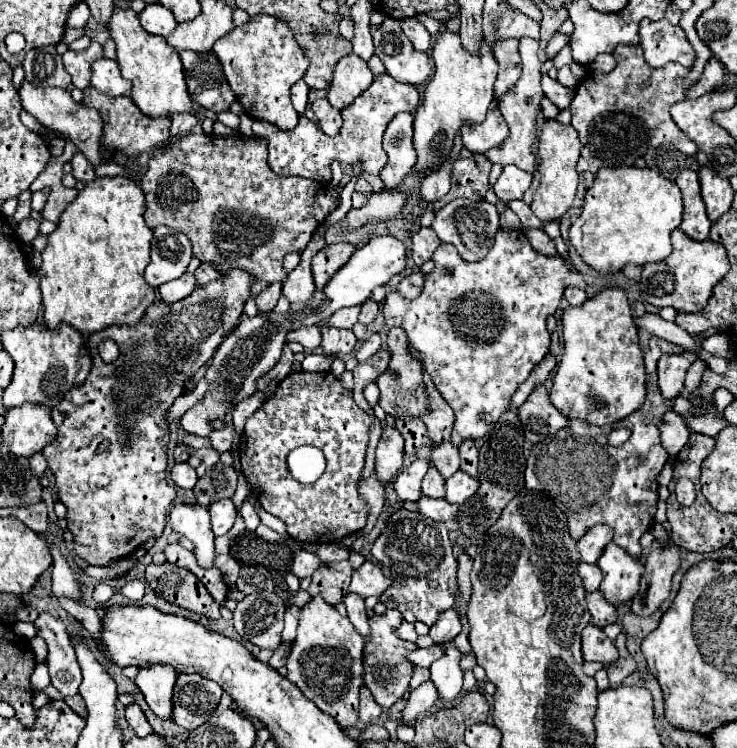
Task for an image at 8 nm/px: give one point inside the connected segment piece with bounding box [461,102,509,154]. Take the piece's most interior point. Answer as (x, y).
(478, 138)

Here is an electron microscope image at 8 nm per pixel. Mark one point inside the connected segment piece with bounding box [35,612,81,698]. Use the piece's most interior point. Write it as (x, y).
(65, 675)

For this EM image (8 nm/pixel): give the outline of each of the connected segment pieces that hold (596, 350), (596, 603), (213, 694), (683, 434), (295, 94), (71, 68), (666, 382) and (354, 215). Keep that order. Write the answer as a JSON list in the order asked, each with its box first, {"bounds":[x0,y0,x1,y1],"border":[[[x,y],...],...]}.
[{"bounds":[551,288,645,426],"border":[[[607,288],[583,306],[569,306],[561,316],[563,324],[563,356],[553,378],[551,404],[567,418],[587,420],[595,426],[617,424],[629,414],[637,412],[645,400],[645,368],[643,352],[639,348],[637,326],[631,318],[631,306],[621,288]]]},{"bounds":[587,592,617,628],"border":[[[591,592],[587,594],[587,608],[591,612],[591,624],[603,628],[607,624],[615,624],[617,620],[617,610],[613,604],[609,604],[601,592]]]},{"bounds":[173,674,221,730],"border":[[[179,674],[173,692],[173,722],[185,730],[205,724],[221,700],[221,686],[199,674]]]},{"bounds":[661,412,691,456],"border":[[[667,412],[661,422],[661,442],[665,450],[671,456],[677,456],[679,450],[687,444],[689,436],[691,436],[691,430],[685,424],[685,420],[675,412]]]},{"bounds":[291,80,309,114],"border":[[[299,80],[297,84],[291,86],[291,100],[293,100],[293,106],[295,106],[295,110],[297,110],[299,114],[305,112],[305,106],[307,106],[307,92],[309,92],[309,88],[307,88],[307,84],[305,84],[303,80]]]},{"bounds":[63,42,103,90],"border":[[[93,42],[87,50],[81,50],[81,52],[67,50],[67,52],[63,54],[63,64],[65,64],[67,72],[71,74],[75,88],[85,90],[85,88],[89,86],[91,64],[93,64],[97,58],[103,58],[103,46],[97,44],[97,42]]]},{"bounds":[659,352,699,398],"border":[[[683,352],[683,354],[665,354],[659,358],[659,388],[665,398],[675,398],[683,390],[685,372],[687,368],[699,358],[697,352]]]},{"bounds":[345,190,405,230],"border":[[[383,190],[379,194],[373,194],[363,208],[349,210],[345,230],[355,230],[355,228],[363,226],[365,222],[389,220],[395,214],[399,214],[403,204],[405,204],[405,194],[401,194],[397,190]]]}]

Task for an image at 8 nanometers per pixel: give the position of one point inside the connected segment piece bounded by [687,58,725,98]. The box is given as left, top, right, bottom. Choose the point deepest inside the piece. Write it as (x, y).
(713, 76)

